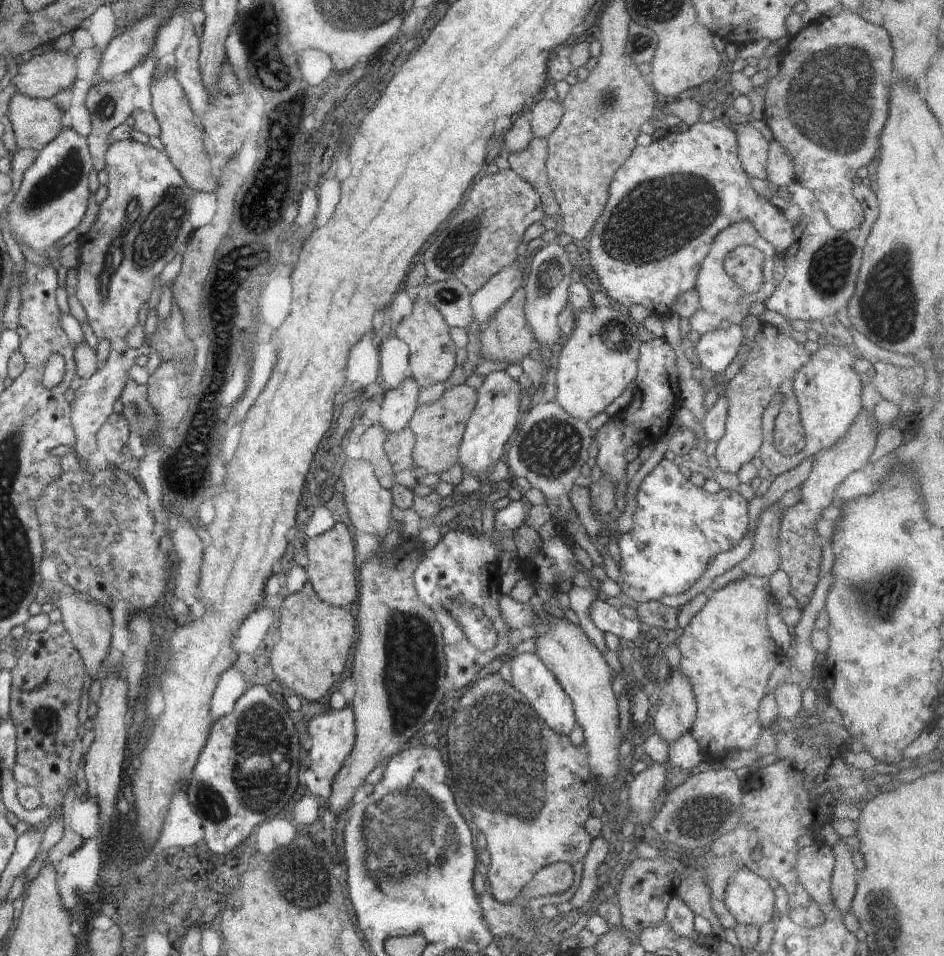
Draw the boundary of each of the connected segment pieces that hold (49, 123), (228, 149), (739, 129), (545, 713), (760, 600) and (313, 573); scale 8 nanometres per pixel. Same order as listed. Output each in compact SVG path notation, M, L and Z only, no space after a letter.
M16 93L8 104L8 121L14 129L13 136L18 149L42 150L47 146L68 123L68 115L64 113L54 99L30 99Z
M184 20L181 41L173 53L176 56L176 66L172 70L174 78L180 84L180 88L184 90L184 94L186 94L186 100L188 100L200 128L205 133L210 150L223 154L230 160L236 152L240 152L240 148L244 146L244 142L248 138L258 136L260 118L262 118L262 112L264 112L262 96L258 94L258 90L254 90L256 86L250 80L240 82L236 78L234 67L229 63L228 58L224 58L220 80L216 82L216 90L212 92L212 90L208 90L204 86L199 62L200 37L196 36L196 31L188 20Z
M745 120L733 122L737 135L738 159L742 169L751 178L768 180L766 175L769 143L764 136Z
M535 653L517 654L508 663L510 663L512 670L511 686L528 700L532 709L538 713L538 716L546 722L551 730L560 736L569 736L577 726L571 699L546 667L546 664L540 660L540 656Z
M744 576L736 582L709 594L706 605L683 629L682 636L676 638L680 648L679 670L684 674L696 705L696 717L690 734L700 746L706 758L724 756L728 752L754 750L754 745L764 728L760 726L758 710L764 698L768 680L778 663L782 660L781 650L766 626L766 606L771 595L769 578Z
M337 523L332 530L314 538L302 539L308 556L308 582L316 595L330 606L348 609L358 596L358 571L355 569L358 559L353 536L344 523Z

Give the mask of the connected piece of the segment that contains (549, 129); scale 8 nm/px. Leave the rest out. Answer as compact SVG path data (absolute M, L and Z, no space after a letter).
M540 96L538 103L534 104L534 108L528 114L533 138L546 139L558 127L563 115L564 106L559 98L547 100Z

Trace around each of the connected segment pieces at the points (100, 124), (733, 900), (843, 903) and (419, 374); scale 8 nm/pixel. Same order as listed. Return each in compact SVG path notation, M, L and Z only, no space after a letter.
M125 73L114 81L98 83L90 88L88 92L85 105L92 119L92 132L86 137L86 142L93 168L96 169L97 173L105 170L105 155L109 146L114 142L112 138L113 131L120 124L125 124L128 117L135 110L133 102L139 86L139 83L132 81L129 74Z
M746 870L734 874L728 882L724 905L736 922L760 928L771 921L775 908L775 890L765 880Z
M839 836L839 843L832 848L836 860L832 876L832 898L844 916L851 910L858 888L859 871L852 862L853 850L850 850L848 845L841 841L841 838L842 836Z
M416 299L413 302L412 314L404 318L393 330L393 336L407 344L411 377L419 388L428 388L432 384L444 383L455 369L457 347L450 334L447 323L430 302Z

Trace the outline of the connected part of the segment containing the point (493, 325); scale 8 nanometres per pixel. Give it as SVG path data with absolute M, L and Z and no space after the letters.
M518 288L512 298L508 300L497 312L491 323L480 330L480 354L484 360L493 362L518 363L526 356L536 352L539 348L534 332L526 321L524 306L526 304L526 290Z

